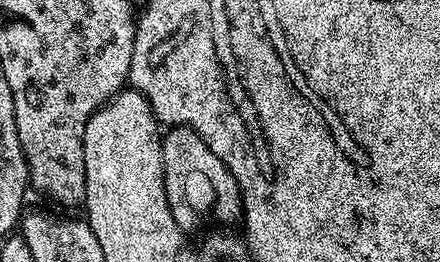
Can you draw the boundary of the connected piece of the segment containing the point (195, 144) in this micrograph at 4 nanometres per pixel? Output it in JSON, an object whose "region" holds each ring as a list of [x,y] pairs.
{"region":[[[173,126],[164,133],[161,142],[163,154],[163,174],[167,202],[171,206],[171,214],[182,230],[197,228],[208,216],[214,216],[218,225],[233,226],[243,216],[241,207],[241,191],[227,166],[215,153],[211,146],[195,134],[195,130],[184,126]]]}

